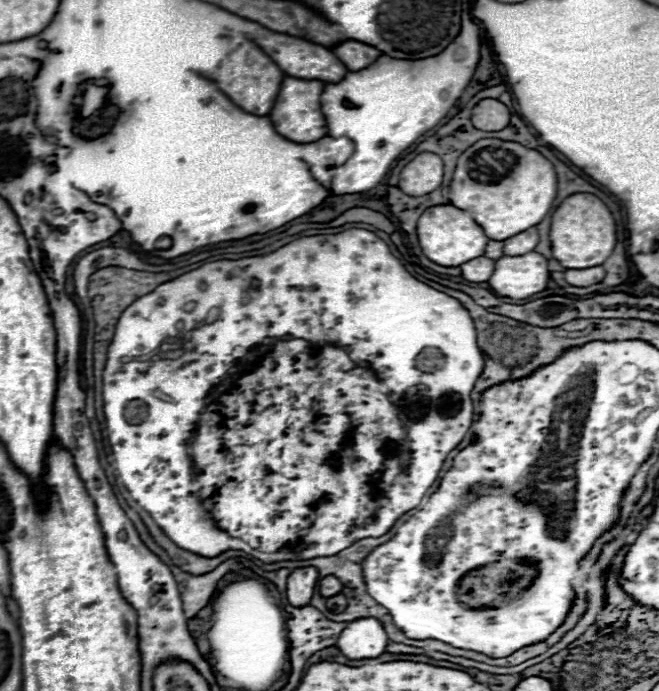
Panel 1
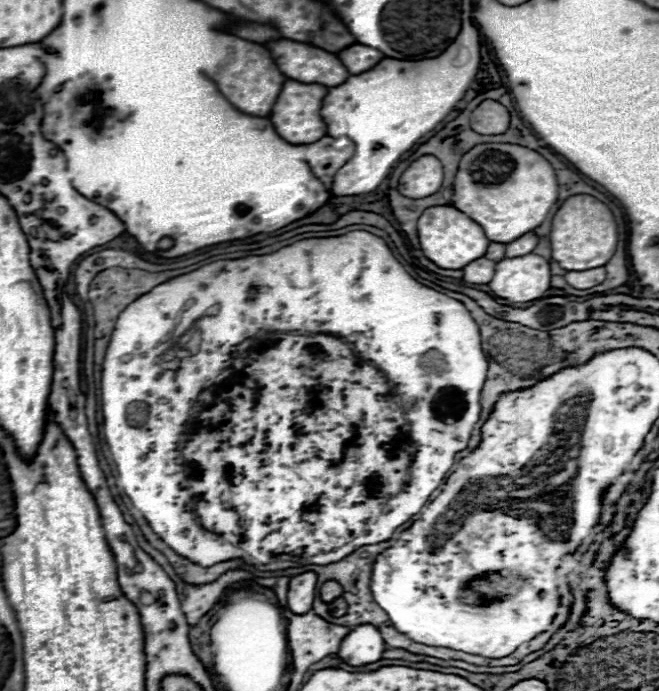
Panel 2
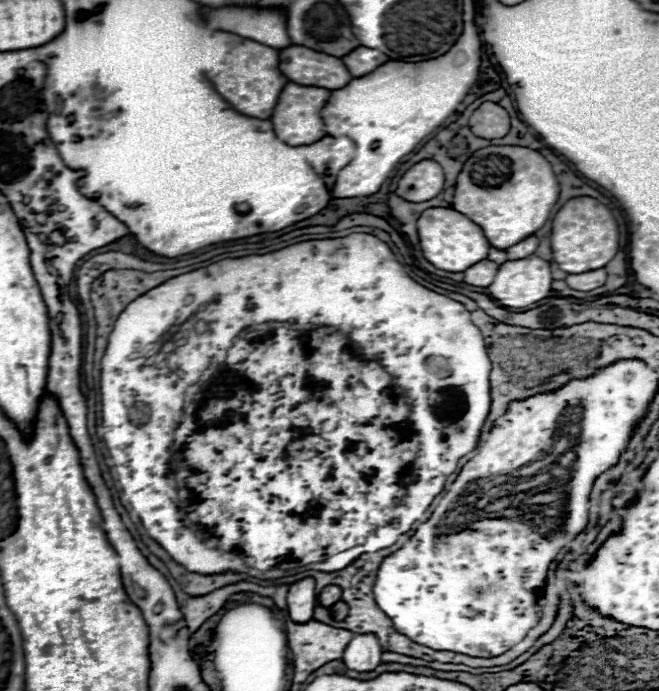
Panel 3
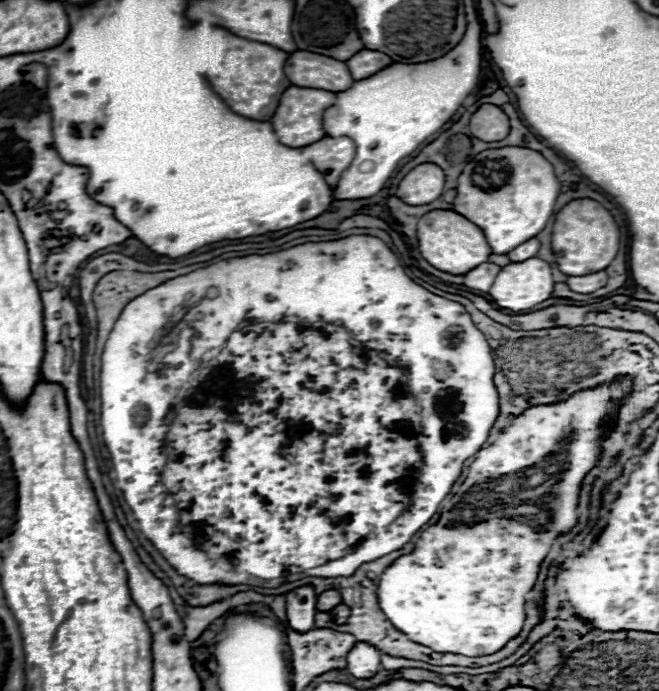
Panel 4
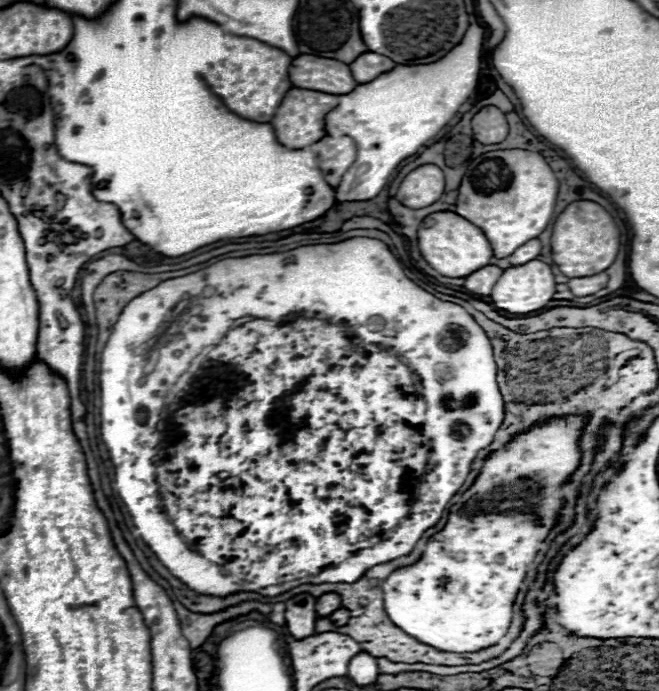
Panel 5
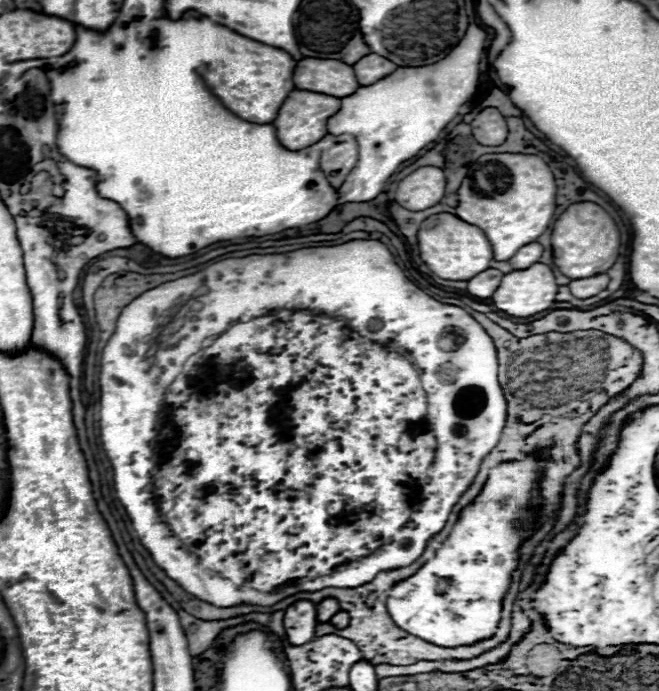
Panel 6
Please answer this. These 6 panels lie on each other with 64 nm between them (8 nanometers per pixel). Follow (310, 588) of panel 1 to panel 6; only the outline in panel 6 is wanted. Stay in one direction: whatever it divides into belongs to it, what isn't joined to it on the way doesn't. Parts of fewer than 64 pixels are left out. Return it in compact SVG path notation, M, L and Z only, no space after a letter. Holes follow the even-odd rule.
M296 600L286 608L284 630L290 644L306 644L314 638L316 606L310 600Z

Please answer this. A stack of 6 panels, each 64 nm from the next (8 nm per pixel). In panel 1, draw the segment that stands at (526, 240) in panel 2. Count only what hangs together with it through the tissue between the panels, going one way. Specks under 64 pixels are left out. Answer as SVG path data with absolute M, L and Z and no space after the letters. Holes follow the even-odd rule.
M528 228L528 232L520 232L520 236L512 236L512 240L504 240L504 254L522 256L532 252L536 244L538 244L538 230Z

